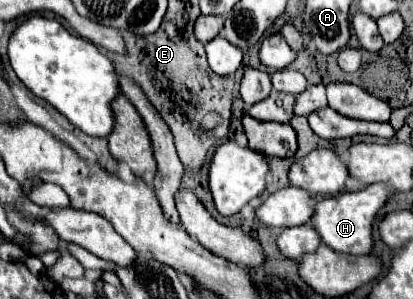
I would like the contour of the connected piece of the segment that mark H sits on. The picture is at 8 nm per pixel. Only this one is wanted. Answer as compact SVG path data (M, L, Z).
M370 185L354 193L340 193L314 201L314 215L310 219L312 229L320 235L320 241L344 255L368 255L372 249L372 221L380 207L388 201L392 189L388 185Z

